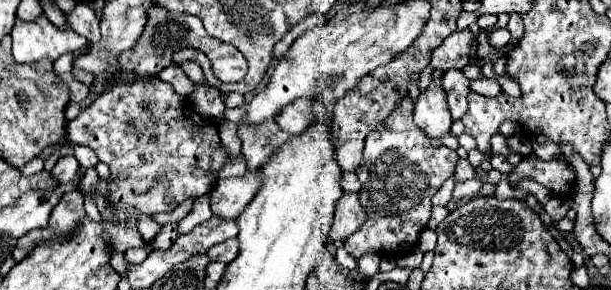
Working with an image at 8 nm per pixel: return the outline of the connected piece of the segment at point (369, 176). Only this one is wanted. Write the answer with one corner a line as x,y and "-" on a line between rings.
403,98
397,108
393,110
393,114
385,120
385,124
379,128
379,132
371,132
365,140
365,150
363,150
363,162
361,166
355,170
359,182
361,182
361,190
359,190
359,200
361,206
367,214
367,220
361,224
361,230
357,230
353,236
349,236
345,240
345,250
359,260
363,254
367,252
377,252
383,258
397,254
399,250
411,248
417,244
419,234
427,228
429,216
431,216
431,198
433,194
441,188
441,184
453,174
455,166
457,166
457,152
449,150
447,146
443,146
439,140
431,140
429,136
425,136
413,122
413,102
411,98

